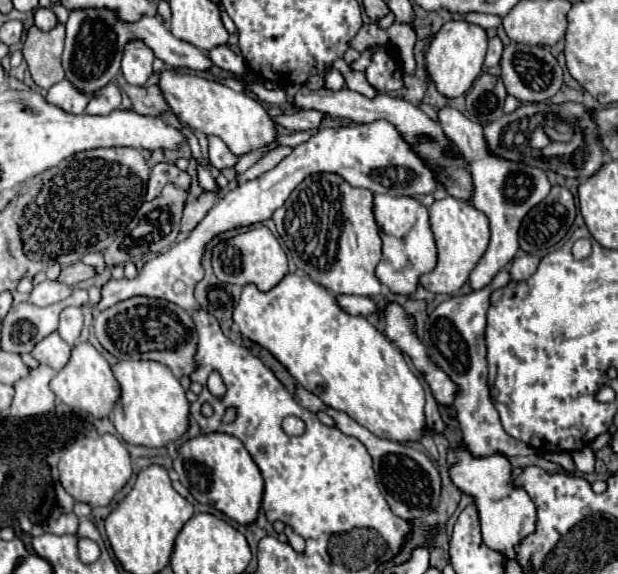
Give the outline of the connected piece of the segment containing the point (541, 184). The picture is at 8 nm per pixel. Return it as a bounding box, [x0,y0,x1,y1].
[438,106,550,290]

